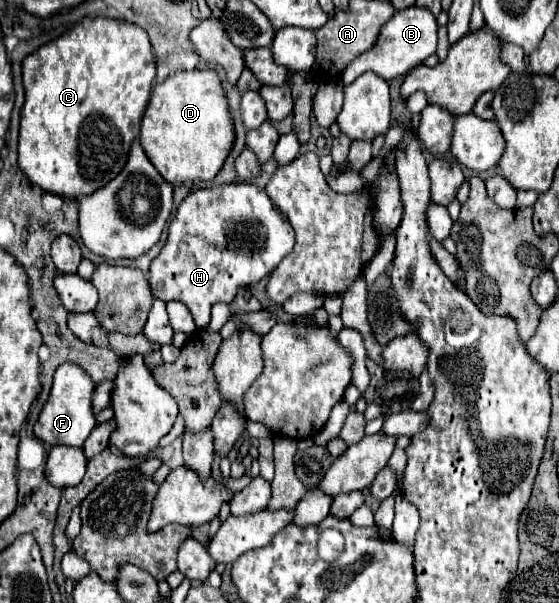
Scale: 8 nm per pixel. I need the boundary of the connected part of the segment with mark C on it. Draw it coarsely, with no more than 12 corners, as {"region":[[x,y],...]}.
{"region":[[84,18],[26,56],[22,172],[70,200],[126,166],[148,34]]}

